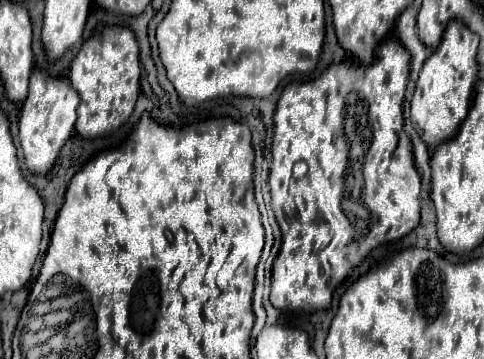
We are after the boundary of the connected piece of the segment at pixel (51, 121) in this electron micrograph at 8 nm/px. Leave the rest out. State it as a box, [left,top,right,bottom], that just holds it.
[20,69,78,173]

